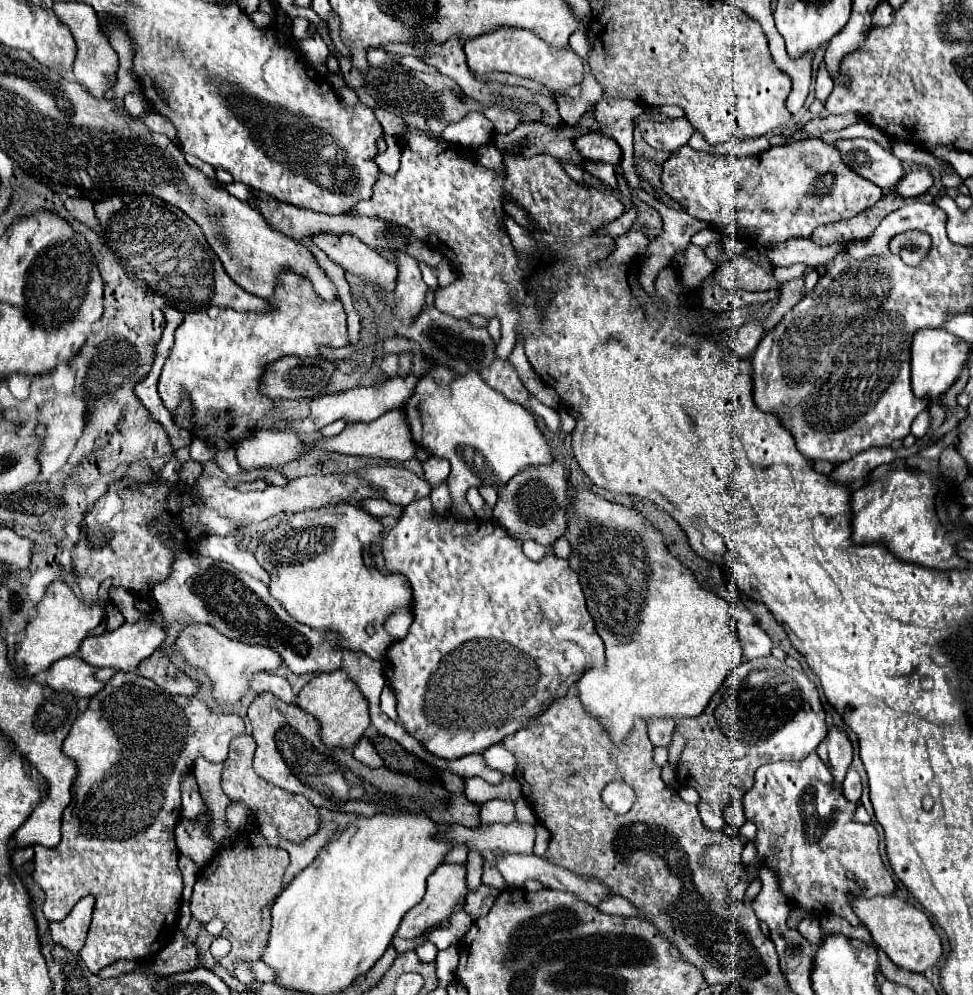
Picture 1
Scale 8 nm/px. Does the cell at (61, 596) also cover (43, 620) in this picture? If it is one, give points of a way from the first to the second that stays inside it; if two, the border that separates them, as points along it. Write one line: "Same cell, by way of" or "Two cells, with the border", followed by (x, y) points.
Same cell, by way of (53, 611)

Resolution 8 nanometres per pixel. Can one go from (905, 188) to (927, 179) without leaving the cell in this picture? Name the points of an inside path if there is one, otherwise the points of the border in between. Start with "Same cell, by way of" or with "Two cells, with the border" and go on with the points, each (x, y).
Same cell, by way of (909, 191)

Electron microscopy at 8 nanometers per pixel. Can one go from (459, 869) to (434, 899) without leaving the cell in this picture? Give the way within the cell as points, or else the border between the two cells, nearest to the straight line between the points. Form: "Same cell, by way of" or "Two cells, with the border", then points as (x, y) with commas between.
Same cell, by way of (449, 887)

